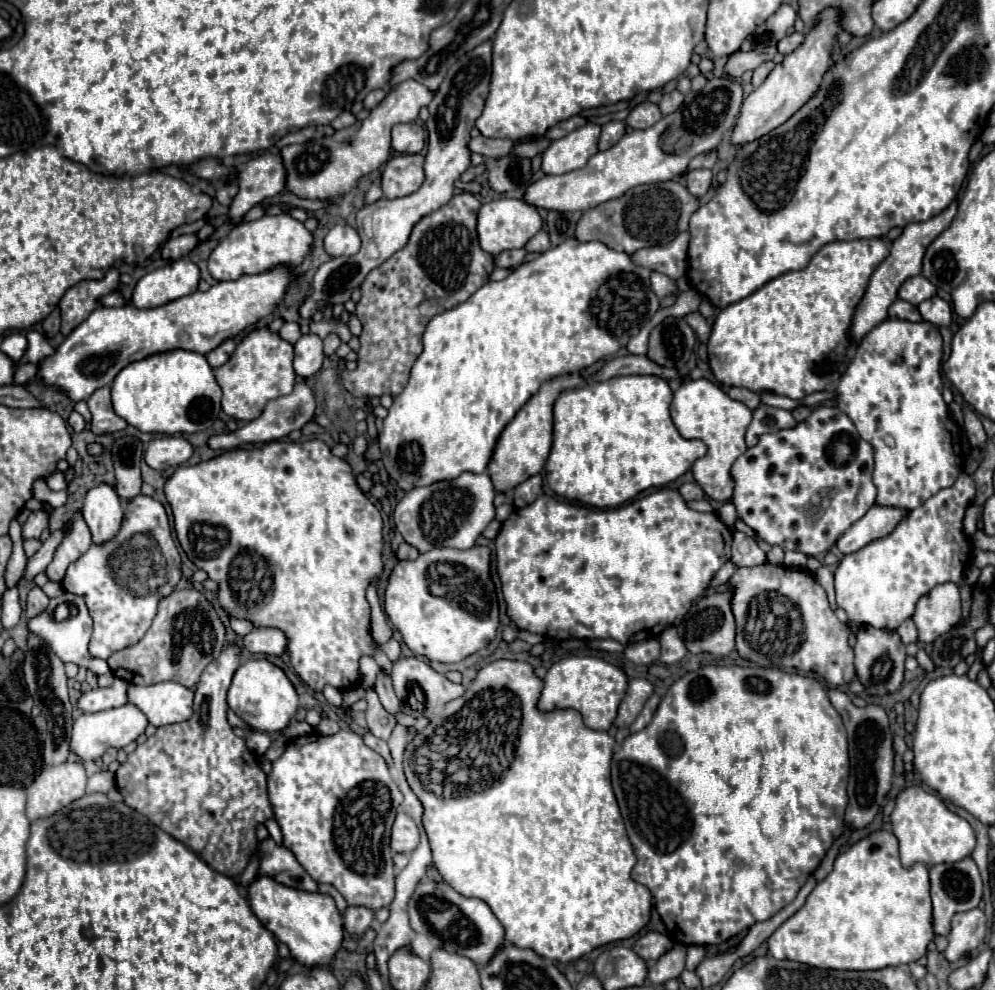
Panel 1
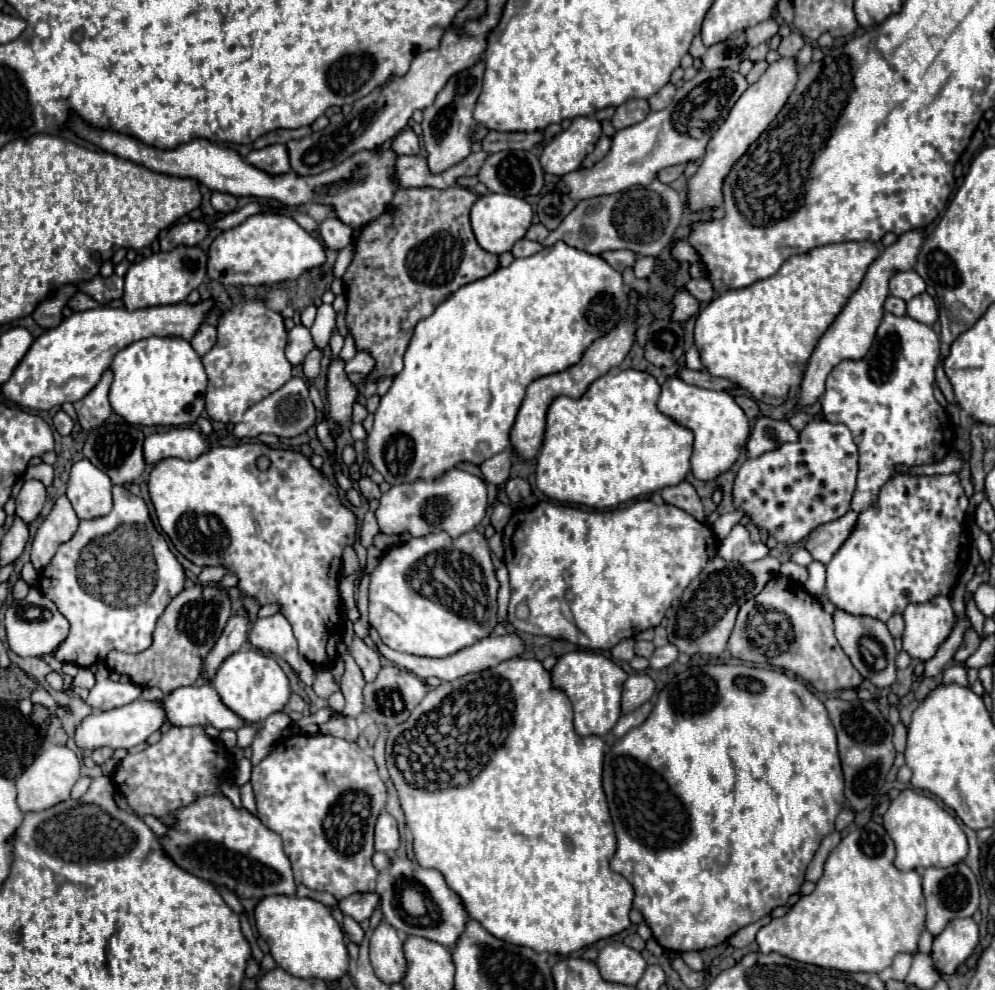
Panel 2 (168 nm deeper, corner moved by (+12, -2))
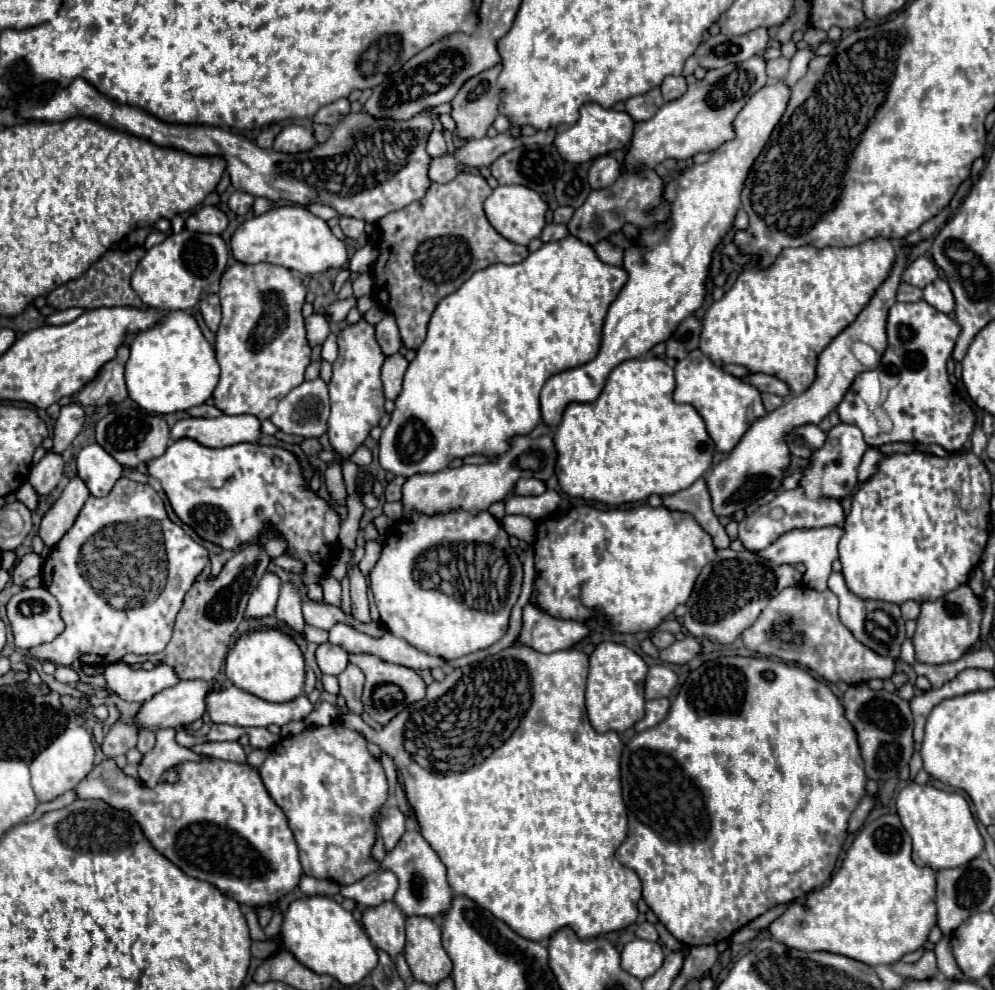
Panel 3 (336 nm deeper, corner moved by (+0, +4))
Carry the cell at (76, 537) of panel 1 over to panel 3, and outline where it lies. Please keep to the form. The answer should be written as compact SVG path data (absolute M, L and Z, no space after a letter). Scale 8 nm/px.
M72 477L70 483L64 487L62 495L42 517L38 535L42 537L46 547L54 547L62 539L62 535L72 527L88 497L90 491L86 489L86 483L80 477Z

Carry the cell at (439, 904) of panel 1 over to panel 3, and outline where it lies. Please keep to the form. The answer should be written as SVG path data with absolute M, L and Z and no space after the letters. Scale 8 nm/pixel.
M408 829L398 845L386 853L380 861L382 867L390 869L398 877L398 891L394 895L394 903L402 909L404 915L426 915L438 919L448 907L452 899L452 889L446 881L446 867L438 859L436 851L428 845L428 841L416 829Z

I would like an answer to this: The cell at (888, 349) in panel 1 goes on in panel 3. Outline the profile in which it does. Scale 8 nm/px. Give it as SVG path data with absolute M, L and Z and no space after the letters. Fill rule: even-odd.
M926 301L916 303L894 303L888 311L888 349L882 355L882 361L876 369L864 371L854 379L854 385L844 395L842 403L838 405L838 413L842 423L858 425L864 433L864 441L868 445L882 445L882 443L894 443L894 441L908 441L908 443L920 443L920 445L940 445L946 451L958 451L966 447L974 425L976 425L976 413L972 407L960 399L954 385L948 379L948 357L952 355L952 349L956 345L956 339L960 335L960 325L950 315L934 309ZM882 407L886 413L888 423L882 421L882 417L876 417L876 409Z

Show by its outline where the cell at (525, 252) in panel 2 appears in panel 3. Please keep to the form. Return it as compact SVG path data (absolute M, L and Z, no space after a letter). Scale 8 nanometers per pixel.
M558 223L546 225L544 231L542 231L542 235L540 235L540 239L544 243L548 243L548 241L560 241L564 237L568 237L568 229L566 229L566 225L558 225Z

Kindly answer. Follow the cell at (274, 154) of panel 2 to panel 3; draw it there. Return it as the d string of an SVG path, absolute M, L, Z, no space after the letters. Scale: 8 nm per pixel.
M286 125L276 141L274 141L274 151L282 151L282 153L300 153L300 151L308 151L314 147L314 131L310 127L304 125Z

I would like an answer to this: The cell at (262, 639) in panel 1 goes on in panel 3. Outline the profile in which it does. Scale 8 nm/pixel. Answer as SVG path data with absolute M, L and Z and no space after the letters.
M286 581L282 585L278 605L276 605L276 617L286 621L292 629L302 631L304 629L304 617L302 617L302 597L296 591L296 587Z

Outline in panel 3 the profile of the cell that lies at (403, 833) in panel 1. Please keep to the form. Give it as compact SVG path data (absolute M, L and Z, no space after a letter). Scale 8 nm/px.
M388 807L380 819L380 827L378 827L382 839L384 839L384 847L386 851L392 851L394 845L400 841L400 837L406 831L406 819L404 813L398 807Z

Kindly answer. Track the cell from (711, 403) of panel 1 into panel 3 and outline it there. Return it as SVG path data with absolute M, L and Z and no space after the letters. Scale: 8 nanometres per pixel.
M694 349L694 353L688 353L682 361L678 361L674 367L674 375L674 401L690 403L702 415L702 419L706 421L706 429L716 443L716 449L722 453L732 451L744 437L744 433L750 429L750 425L766 413L760 391L754 385L744 383L740 377L722 371L722 367L712 363L700 349Z

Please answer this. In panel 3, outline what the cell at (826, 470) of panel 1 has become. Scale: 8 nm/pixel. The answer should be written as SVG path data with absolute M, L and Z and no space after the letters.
M840 423L840 425L832 427L824 447L818 449L812 455L810 463L804 467L804 475L800 479L800 485L806 489L806 495L810 499L818 499L822 495L844 499L846 495L850 495L854 491L854 487L858 487L856 471L858 471L858 465L860 465L866 449L868 449L868 445L862 437L862 431L856 425Z

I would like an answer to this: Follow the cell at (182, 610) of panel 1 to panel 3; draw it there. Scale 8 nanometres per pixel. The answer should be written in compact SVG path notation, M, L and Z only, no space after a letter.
M262 539L242 545L240 551L224 565L224 569L218 577L198 579L190 587L190 591L184 597L182 609L178 611L172 639L164 651L154 653L154 655L126 655L122 661L126 665L144 663L144 661L152 661L154 665L166 663L176 669L176 675L180 679L212 681L224 663L230 637L244 617L248 597L256 589L256 585L258 585L260 577L264 575L264 571L268 569L270 561L272 561L272 557L262 549Z

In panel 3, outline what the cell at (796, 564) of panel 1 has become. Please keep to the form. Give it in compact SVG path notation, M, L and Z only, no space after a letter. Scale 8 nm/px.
M832 573L828 579L828 589L838 597L840 601L840 619L842 623L852 631L852 635L868 645L870 649L874 649L880 655L890 655L890 657L898 657L900 655L900 645L906 639L904 633L904 619L900 615L900 605L896 603L886 603L886 601L874 601L874 599L860 599L856 597L844 583L842 573Z

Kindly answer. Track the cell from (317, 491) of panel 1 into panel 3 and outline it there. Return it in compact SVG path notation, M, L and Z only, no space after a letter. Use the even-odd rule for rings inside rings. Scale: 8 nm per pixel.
M182 437L172 441L162 457L148 461L148 473L164 487L176 515L196 529L200 537L218 543L224 549L236 549L242 543L260 537L266 523L274 525L286 537L290 545L288 553L306 563L304 581L310 597L322 601L318 577L334 557L332 547L338 541L340 517L324 499L304 485L300 465L290 451L258 443L238 443L230 446L226 455L214 459L212 447ZM224 467L234 467L236 475L220 487L210 485L206 477L218 475Z

